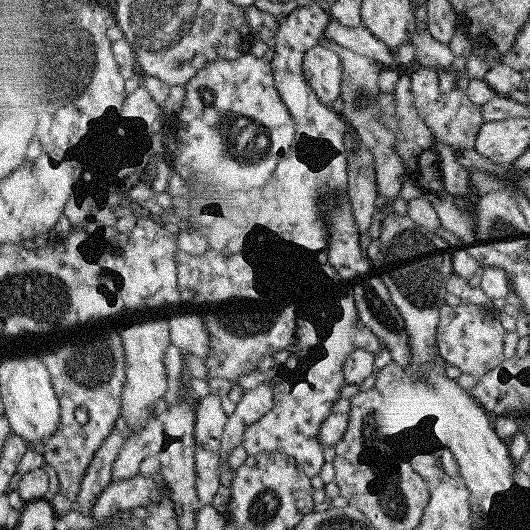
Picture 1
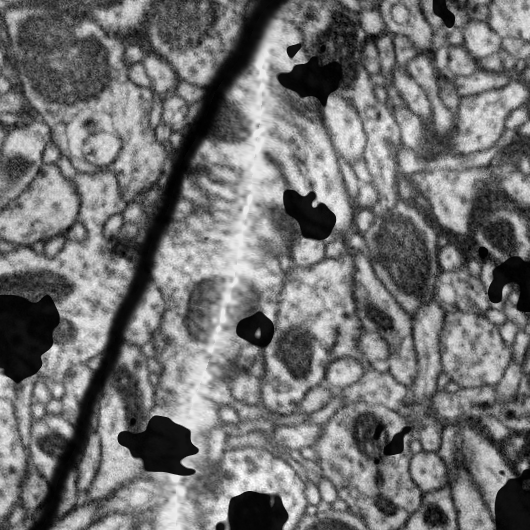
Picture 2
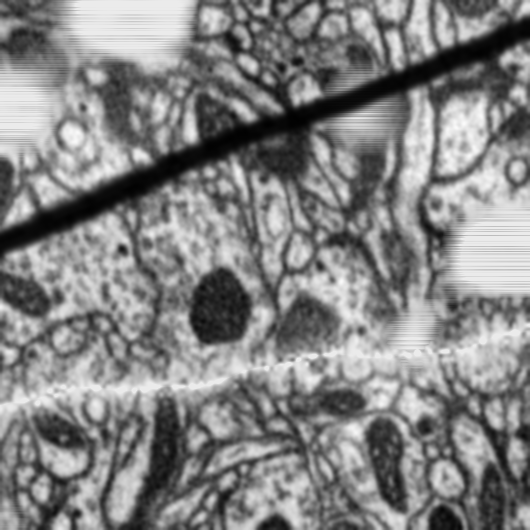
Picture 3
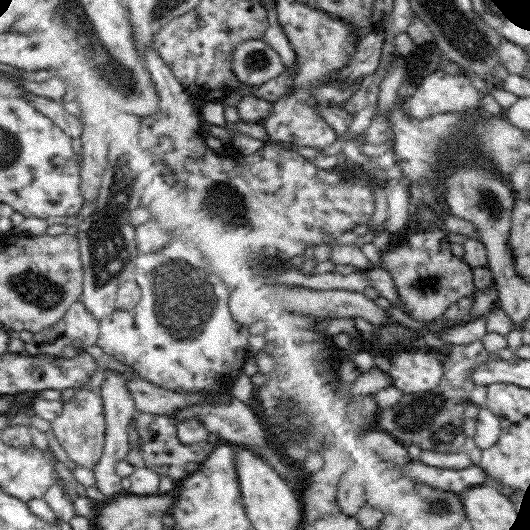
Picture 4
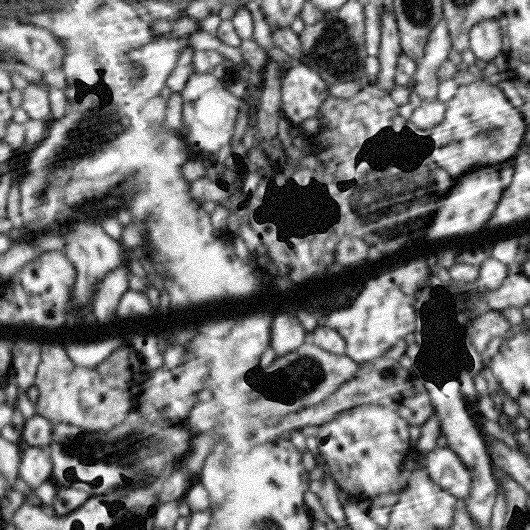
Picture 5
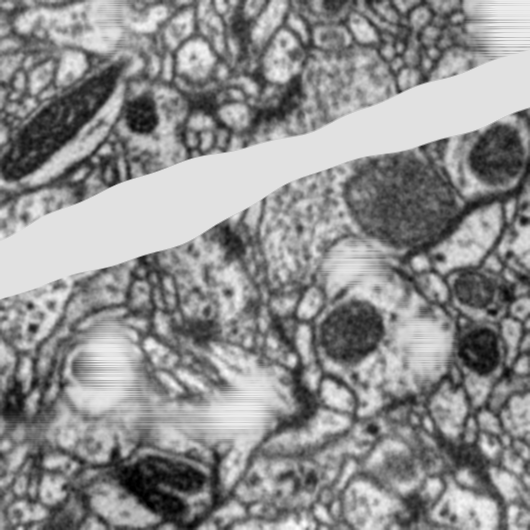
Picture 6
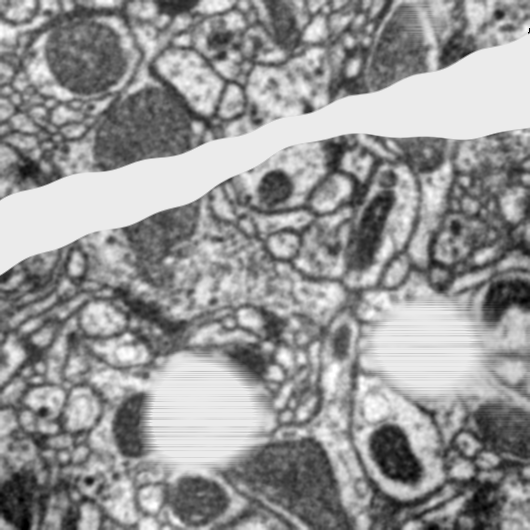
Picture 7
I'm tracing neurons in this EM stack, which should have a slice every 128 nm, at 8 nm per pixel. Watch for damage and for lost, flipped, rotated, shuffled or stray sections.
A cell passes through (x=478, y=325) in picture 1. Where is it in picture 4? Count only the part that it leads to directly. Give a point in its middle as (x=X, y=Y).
(x=80, y=427)

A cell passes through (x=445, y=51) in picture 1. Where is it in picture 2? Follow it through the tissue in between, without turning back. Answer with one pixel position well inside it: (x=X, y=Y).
(x=399, y=8)

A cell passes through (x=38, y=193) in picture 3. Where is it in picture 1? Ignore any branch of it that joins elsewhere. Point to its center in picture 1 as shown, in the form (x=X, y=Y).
(x=21, y=314)

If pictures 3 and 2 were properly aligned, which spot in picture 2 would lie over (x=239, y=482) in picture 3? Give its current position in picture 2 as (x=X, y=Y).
(x=214, y=477)

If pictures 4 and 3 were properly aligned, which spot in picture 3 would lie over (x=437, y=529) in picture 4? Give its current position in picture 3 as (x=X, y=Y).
(x=432, y=16)

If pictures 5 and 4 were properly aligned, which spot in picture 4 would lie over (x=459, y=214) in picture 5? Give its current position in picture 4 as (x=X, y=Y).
(x=250, y=473)

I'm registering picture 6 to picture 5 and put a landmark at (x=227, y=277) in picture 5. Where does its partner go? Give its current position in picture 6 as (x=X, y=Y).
(x=237, y=280)

